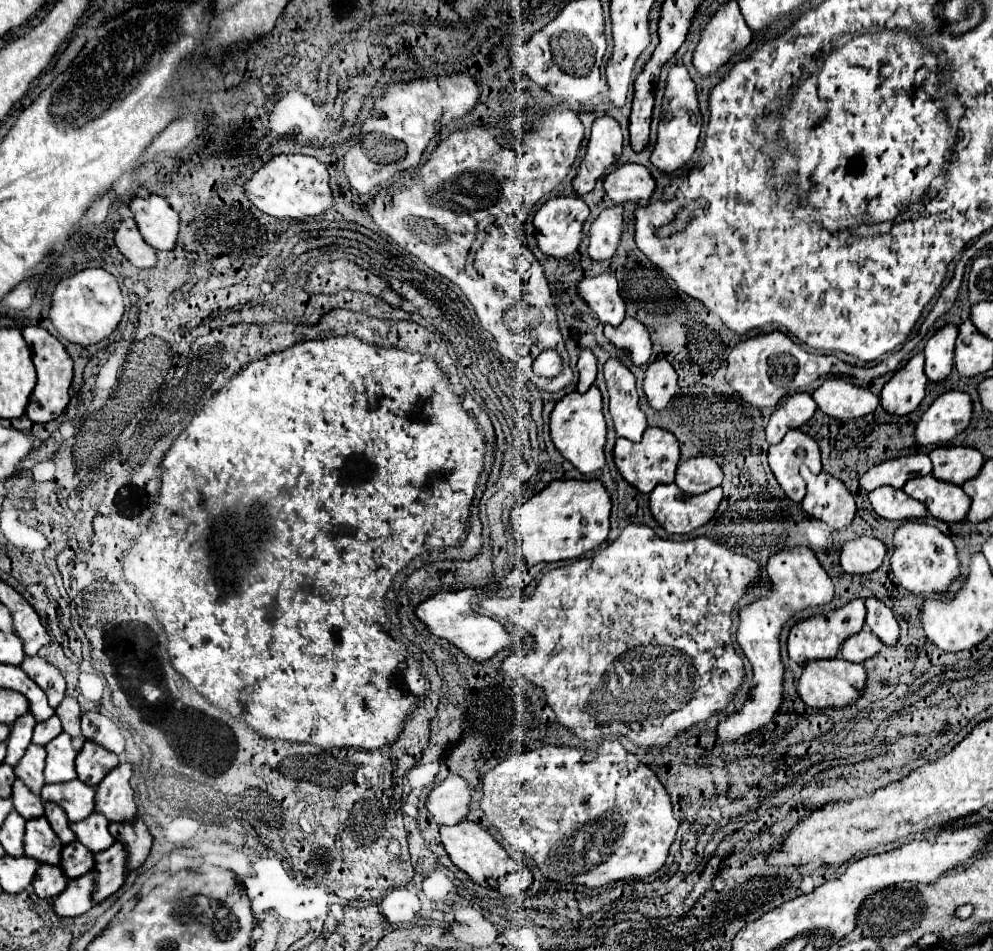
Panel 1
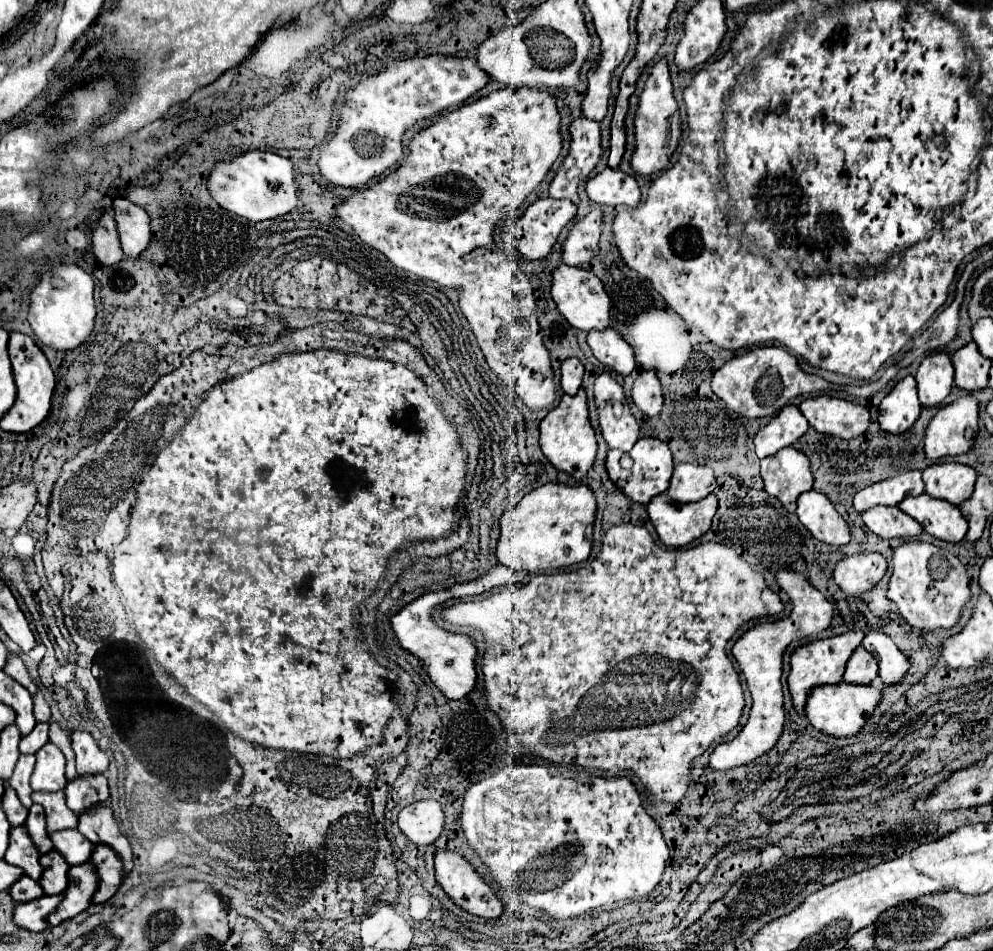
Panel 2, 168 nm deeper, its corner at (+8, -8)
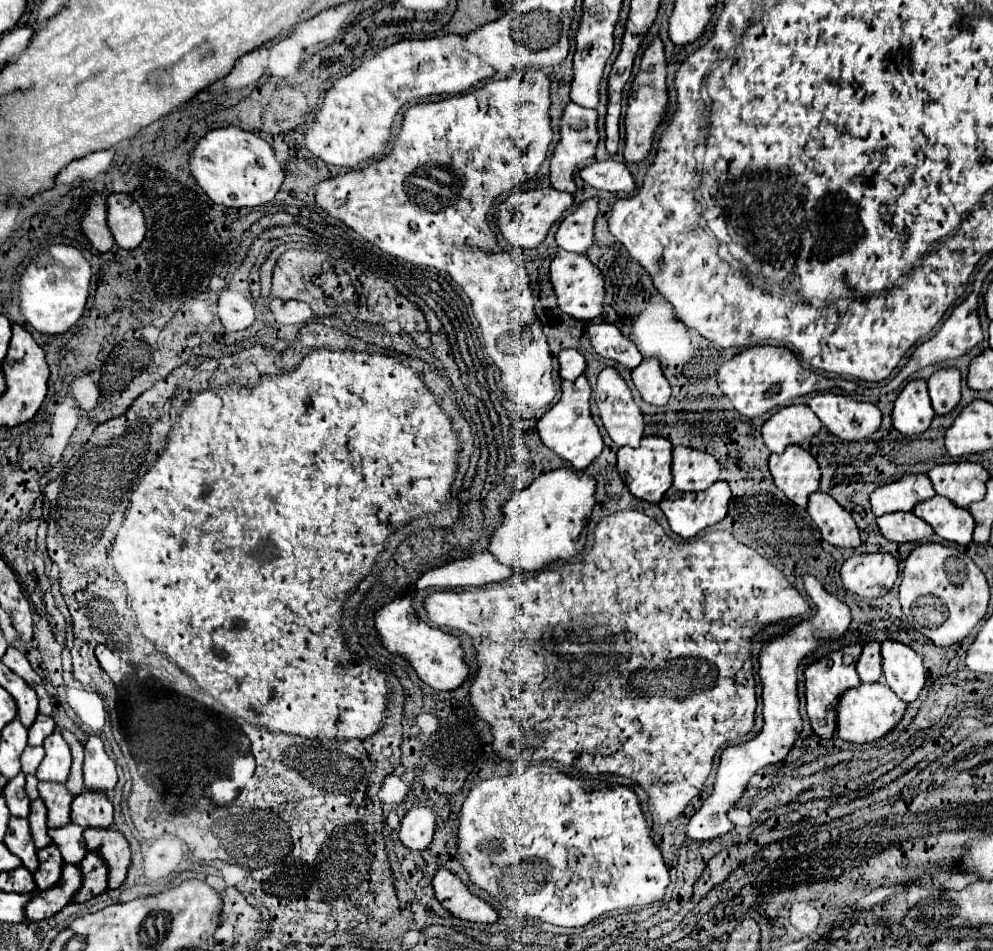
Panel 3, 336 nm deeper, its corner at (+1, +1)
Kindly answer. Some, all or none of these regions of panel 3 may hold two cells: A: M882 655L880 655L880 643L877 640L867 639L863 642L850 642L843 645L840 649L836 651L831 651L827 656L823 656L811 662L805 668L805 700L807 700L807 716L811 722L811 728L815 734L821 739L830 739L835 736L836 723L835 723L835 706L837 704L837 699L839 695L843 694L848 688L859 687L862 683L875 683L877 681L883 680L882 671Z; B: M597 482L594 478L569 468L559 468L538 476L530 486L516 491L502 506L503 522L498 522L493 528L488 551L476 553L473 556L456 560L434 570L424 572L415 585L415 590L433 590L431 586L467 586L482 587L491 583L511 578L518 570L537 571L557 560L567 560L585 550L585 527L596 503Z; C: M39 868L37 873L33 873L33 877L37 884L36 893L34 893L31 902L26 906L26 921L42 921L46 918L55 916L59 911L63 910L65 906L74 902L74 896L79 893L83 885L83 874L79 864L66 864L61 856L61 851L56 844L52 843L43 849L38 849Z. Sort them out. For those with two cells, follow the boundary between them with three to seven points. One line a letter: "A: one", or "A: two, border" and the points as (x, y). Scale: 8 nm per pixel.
A: two, border (864, 643), (855, 663), (855, 670), (862, 682)
B: two, border (487, 551), (502, 562), (516, 570)
C: two, border (64, 863), (61, 875), (55, 885), (38, 891)

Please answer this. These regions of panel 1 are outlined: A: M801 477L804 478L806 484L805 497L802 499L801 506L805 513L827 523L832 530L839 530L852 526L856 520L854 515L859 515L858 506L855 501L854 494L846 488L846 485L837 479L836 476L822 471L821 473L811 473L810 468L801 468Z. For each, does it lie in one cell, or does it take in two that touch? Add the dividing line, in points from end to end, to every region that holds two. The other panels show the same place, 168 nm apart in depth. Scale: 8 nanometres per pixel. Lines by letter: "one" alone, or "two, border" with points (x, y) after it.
A: one

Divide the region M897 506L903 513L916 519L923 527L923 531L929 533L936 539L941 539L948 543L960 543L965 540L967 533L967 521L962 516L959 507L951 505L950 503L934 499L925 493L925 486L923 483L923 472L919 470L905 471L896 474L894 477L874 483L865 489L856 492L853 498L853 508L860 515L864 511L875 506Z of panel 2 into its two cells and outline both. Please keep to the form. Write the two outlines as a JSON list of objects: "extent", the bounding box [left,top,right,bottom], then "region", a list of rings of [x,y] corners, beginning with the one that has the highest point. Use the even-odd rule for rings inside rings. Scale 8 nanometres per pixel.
[{"extent":[853,471,925,515],"region":[[[905,471],[856,492],[853,508],[861,515],[875,506],[898,506],[905,497],[919,497],[922,493],[925,493],[923,472]]]},{"extent":[897,493,967,544],"region":[[[922,493],[919,497],[905,497],[897,507],[916,519],[922,525],[923,531],[936,539],[953,544],[965,540],[967,521],[959,507],[934,499],[927,493]]]}]

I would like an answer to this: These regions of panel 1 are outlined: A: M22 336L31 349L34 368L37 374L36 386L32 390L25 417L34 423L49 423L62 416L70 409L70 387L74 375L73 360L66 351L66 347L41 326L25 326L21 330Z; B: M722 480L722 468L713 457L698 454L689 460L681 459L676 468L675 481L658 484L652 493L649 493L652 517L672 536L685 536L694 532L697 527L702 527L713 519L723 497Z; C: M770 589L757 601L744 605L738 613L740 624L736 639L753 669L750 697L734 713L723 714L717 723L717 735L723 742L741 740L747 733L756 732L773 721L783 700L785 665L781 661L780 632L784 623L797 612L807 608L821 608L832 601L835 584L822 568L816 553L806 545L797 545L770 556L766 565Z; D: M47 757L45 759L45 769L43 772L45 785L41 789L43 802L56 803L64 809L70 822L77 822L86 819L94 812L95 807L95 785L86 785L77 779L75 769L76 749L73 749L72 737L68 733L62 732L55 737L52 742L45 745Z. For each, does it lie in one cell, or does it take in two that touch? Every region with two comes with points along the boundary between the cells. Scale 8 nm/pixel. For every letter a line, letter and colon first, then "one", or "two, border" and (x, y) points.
A: one
B: two, border (674, 482), (688, 495), (698, 495), (716, 486), (720, 486)
C: one
D: two, border (76, 778), (74, 777), (65, 782), (45, 784)

